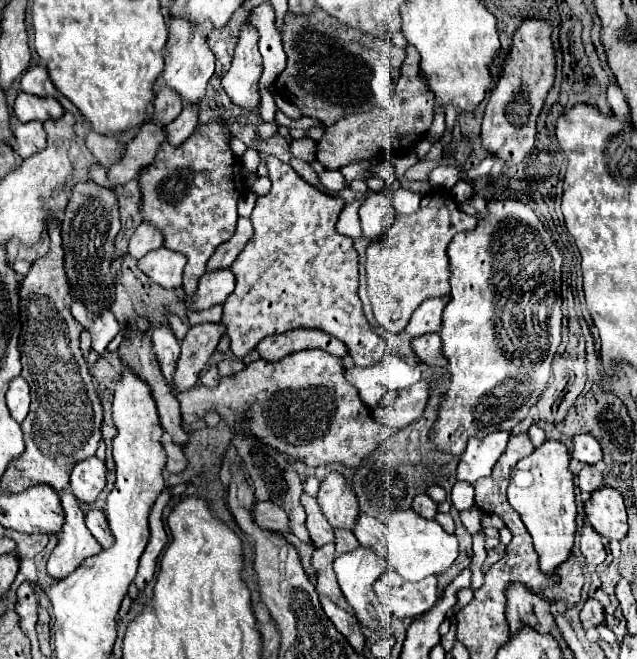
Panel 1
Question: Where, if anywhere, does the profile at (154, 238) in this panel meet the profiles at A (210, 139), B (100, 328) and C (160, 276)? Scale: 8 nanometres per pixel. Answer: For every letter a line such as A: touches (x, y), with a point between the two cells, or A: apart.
A: touches (157, 229)
B: apart
C: touches (150, 251)

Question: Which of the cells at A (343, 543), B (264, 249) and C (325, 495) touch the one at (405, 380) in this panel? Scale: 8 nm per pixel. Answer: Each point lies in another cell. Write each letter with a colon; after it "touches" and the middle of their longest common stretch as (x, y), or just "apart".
A: apart
B: touches (372, 363)
C: apart

